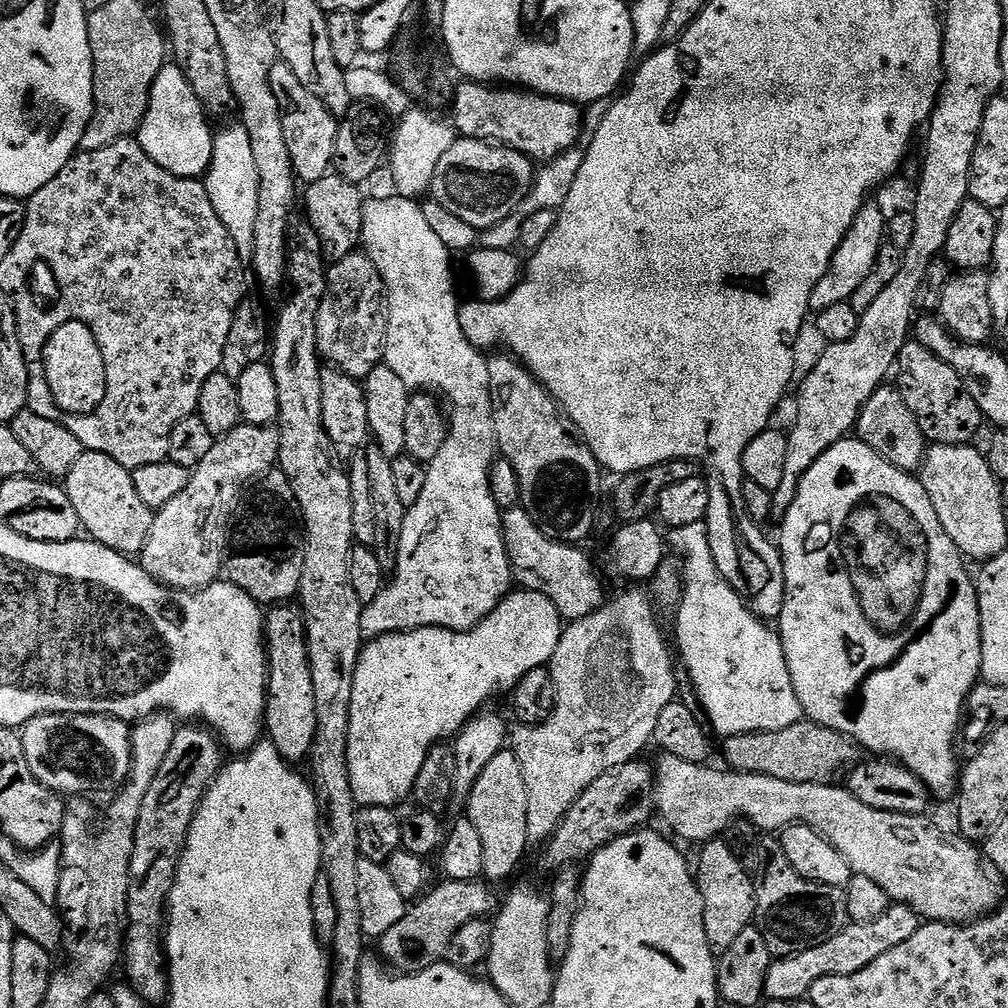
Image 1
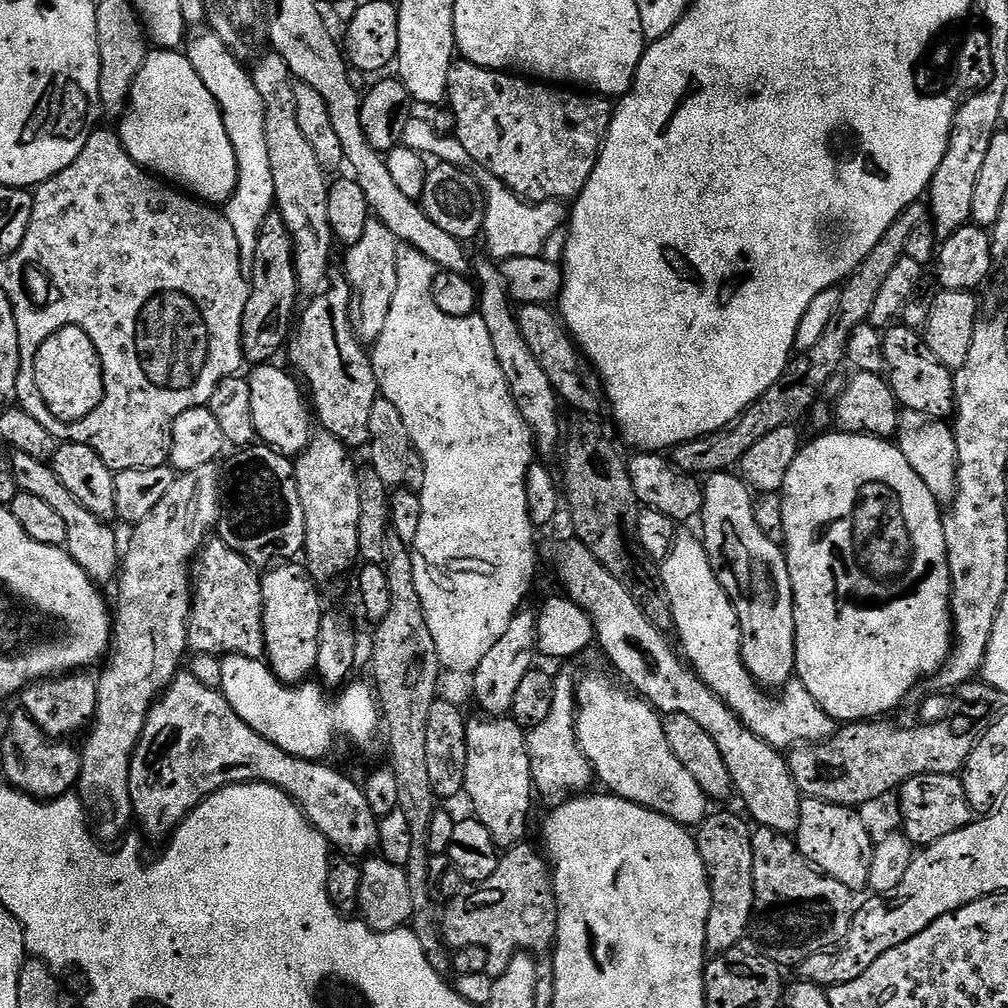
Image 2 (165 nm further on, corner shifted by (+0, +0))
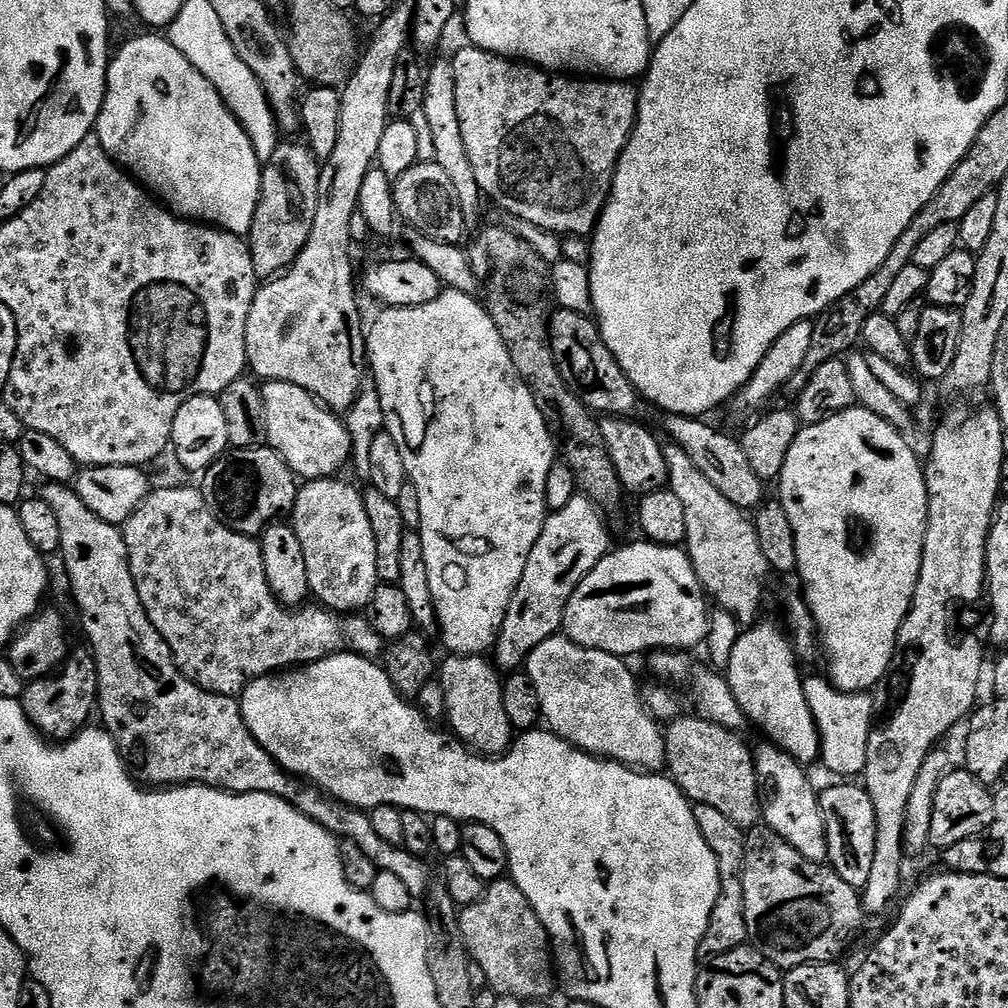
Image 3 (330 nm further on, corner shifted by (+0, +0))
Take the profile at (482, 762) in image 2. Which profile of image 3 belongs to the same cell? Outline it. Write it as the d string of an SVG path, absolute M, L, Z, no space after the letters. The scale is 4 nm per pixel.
M484 656L445 657L444 665L438 668L438 681L444 688L447 727L457 740L481 756L504 755L512 746L514 729L510 718L506 718L506 706L502 706L504 685L495 663Z

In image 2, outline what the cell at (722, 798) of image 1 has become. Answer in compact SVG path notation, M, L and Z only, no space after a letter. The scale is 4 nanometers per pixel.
M588 676L576 685L576 743L592 764L595 779L623 800L654 810L679 824L699 826L709 815L709 798L702 786L694 782L690 770L674 758L674 750L666 742L661 713L613 680Z

